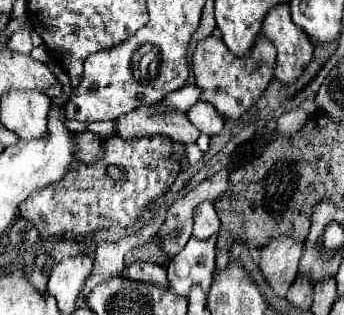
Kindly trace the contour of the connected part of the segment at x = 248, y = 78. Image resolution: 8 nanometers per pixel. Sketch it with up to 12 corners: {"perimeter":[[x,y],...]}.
{"perimeter":[[218,34],[192,56],[202,100],[240,118],[270,84],[276,48],[262,34],[248,58]]}

